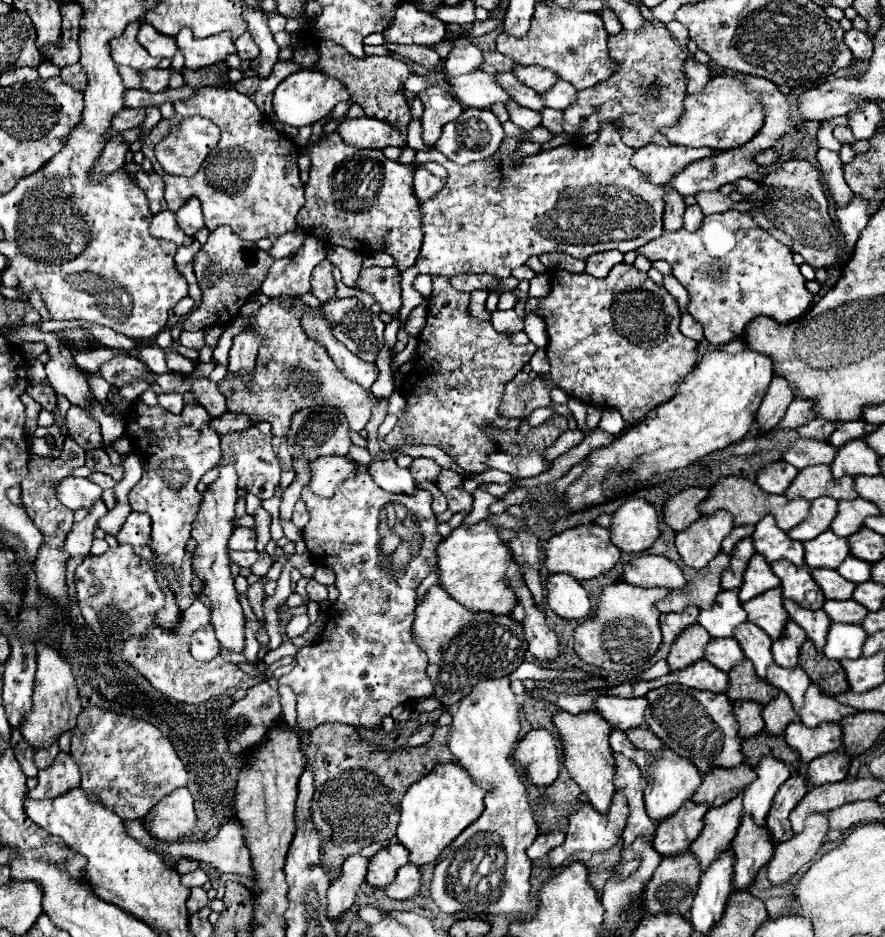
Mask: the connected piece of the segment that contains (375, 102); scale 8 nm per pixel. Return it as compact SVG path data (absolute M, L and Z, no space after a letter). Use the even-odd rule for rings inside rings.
M312 41L318 51L320 51L320 59L318 59L318 69L330 77L336 77L338 81L342 81L354 103L362 105L364 113L372 119L378 121L386 121L392 127L396 127L400 133L408 131L408 123L412 121L410 109L408 109L408 101L402 95L402 83L410 77L410 65L394 59L392 55L386 57L362 57L356 59L352 55L348 55L348 51L344 51L344 47L336 45L336 43L324 43L324 41Z

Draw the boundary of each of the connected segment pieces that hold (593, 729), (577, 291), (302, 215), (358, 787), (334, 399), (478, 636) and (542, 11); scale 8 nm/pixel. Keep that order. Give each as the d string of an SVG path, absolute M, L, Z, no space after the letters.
M558 711L552 715L552 721L554 721L558 735L562 739L566 771L580 785L580 789L588 797L588 801L600 813L608 813L612 795L616 791L614 781L612 781L612 777L614 777L614 753L612 753L612 747L608 743L612 727L596 711L584 711L578 715L572 715L568 711Z
M620 263L612 267L610 275L604 279L556 269L552 273L552 291L540 299L530 297L526 309L546 323L550 381L586 405L618 409L626 421L626 429L638 425L652 409L670 401L682 379L696 367L698 343L684 337L678 329L682 317L678 301L634 265Z
M336 131L322 133L322 137L316 143L308 145L306 151L312 159L312 169L306 183L306 203L296 215L298 227L304 229L308 235L326 241L328 245L334 243L362 255L384 251L394 257L398 271L406 271L408 267L412 267L418 259L422 245L422 213L412 193L414 167L390 161L382 155L382 151L352 149L340 139L340 135L336 135Z
M320 725L310 733L306 755L308 767L314 773L314 799L310 809L312 823L316 831L320 831L322 869L340 869L346 857L358 853L362 847L374 841L390 841L396 835L400 801L408 787L440 763L458 763L448 749L448 735L448 727L436 727L430 743L422 747L402 745L396 751L396 747L390 749L366 743L352 725Z
M272 297L258 309L252 327L262 337L256 357L256 379L250 391L244 389L240 381L236 383L236 389L226 397L228 411L246 413L254 421L268 421L272 425L272 435L284 437L290 427L290 417L296 411L312 405L330 405L346 415L348 425L354 431L362 431L370 421L370 409L376 399L368 399L356 383L348 383L348 379L344 379L340 369L332 363L326 349L316 339L306 335L300 325L306 309L308 307L298 297L292 299L290 309L286 309L278 297Z
M434 585L424 597L422 605L416 607L412 635L416 639L416 645L430 659L426 675L434 685L434 699L438 699L444 707L450 707L468 695L478 679L496 679L510 675L518 669L520 663L524 663L524 653L528 651L528 641L524 639L522 625L516 623L510 615L496 617L470 613L466 607L456 603L440 585Z
M538 1L530 31L520 39L500 33L496 39L496 49L520 65L546 67L560 79L572 83L576 89L584 89L606 81L618 67L618 63L608 55L606 41L608 33L600 15L562 9L552 1Z

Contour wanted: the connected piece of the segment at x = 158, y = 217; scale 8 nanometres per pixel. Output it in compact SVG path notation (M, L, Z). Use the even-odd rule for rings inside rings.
M160 211L154 215L152 223L150 223L150 233L156 239L164 239L164 241L172 241L176 245L190 245L194 239L184 235L184 231L180 231L180 227L176 227L176 219L172 211Z

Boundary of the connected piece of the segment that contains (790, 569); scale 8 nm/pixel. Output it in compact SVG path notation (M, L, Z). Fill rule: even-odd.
M784 559L780 561L774 561L772 563L772 571L780 577L782 581L782 591L784 591L784 597L790 597L794 599L796 603L804 605L804 607L810 607L810 609L820 609L824 605L824 595L820 591L820 587L816 585L816 581L812 579L810 575L810 569L808 567L796 567ZM814 591L816 593L816 601L814 603L806 603L806 595Z

